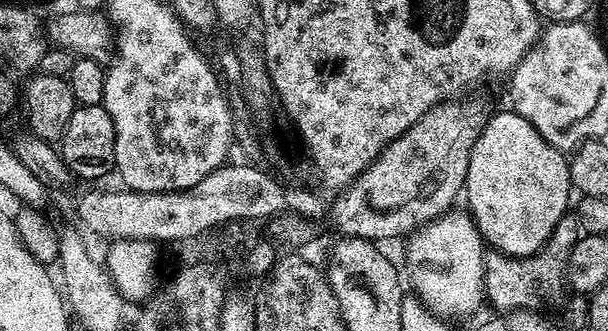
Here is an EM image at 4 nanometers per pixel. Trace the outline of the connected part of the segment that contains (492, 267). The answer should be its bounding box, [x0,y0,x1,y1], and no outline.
[484,216,582,313]

